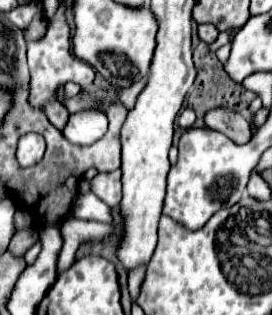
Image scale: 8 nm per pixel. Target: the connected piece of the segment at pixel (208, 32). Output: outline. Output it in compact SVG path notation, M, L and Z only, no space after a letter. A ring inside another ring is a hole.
M199 25L197 33L199 33L199 39L205 41L205 43L213 43L217 39L217 35L219 35L215 25Z

